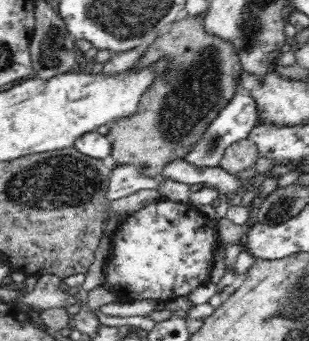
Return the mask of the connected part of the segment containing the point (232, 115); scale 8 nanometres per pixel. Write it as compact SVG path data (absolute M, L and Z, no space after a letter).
M239 90L234 98L218 113L218 116L211 120L200 140L183 156L185 162L202 168L219 166L228 145L248 138L250 131L258 124L256 103L250 95Z

